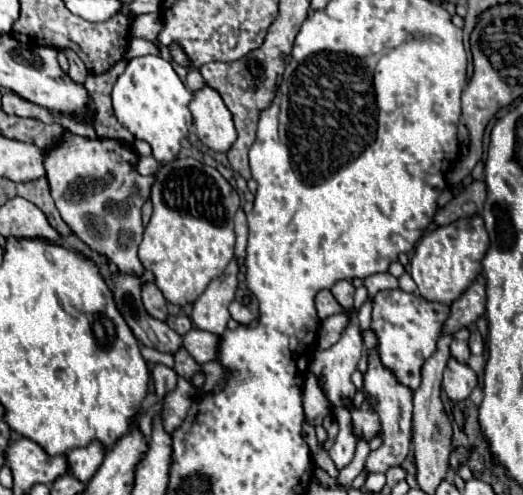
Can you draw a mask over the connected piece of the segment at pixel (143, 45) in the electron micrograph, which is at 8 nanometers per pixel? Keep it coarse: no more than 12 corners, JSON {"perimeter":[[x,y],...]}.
{"perimeter":[[132,37],[126,59],[158,53],[158,47],[142,37]]}

